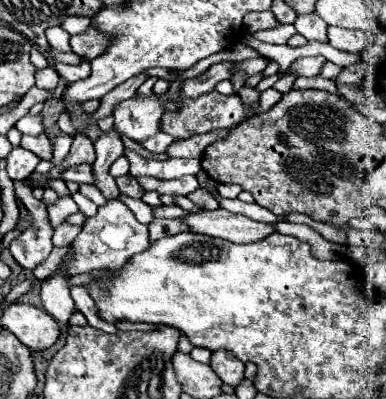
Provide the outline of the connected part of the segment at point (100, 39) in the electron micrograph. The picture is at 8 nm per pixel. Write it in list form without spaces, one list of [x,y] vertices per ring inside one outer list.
[[[88,27],[84,33],[70,37],[70,45],[76,55],[82,55],[86,59],[94,59],[108,47],[108,37],[94,31],[92,27]]]

